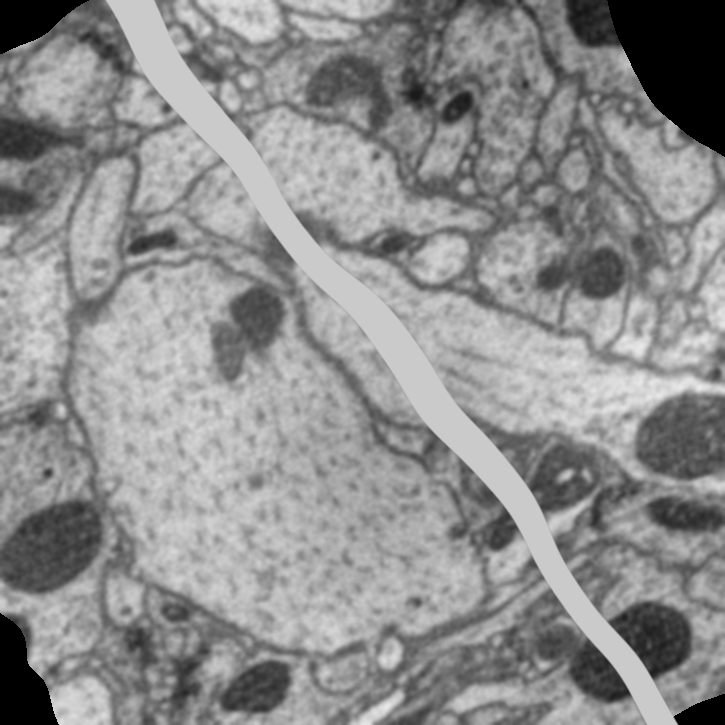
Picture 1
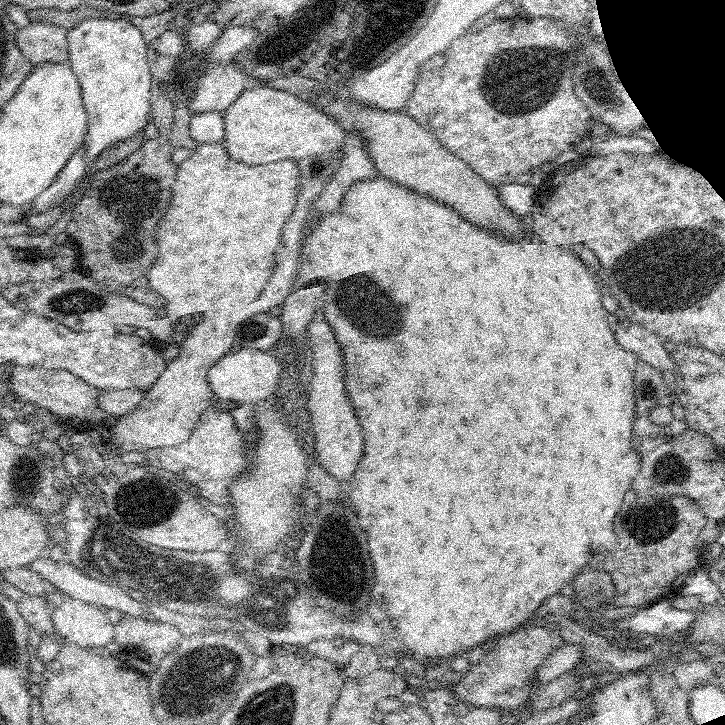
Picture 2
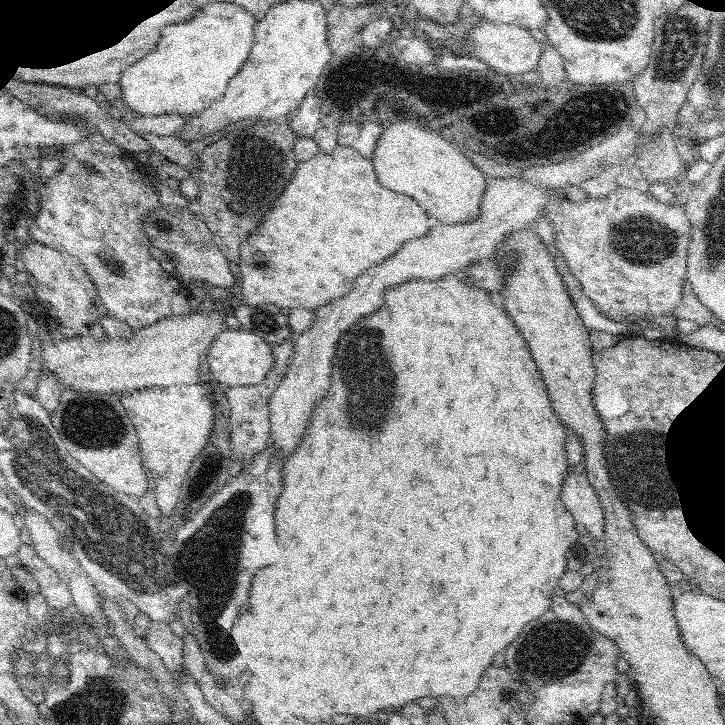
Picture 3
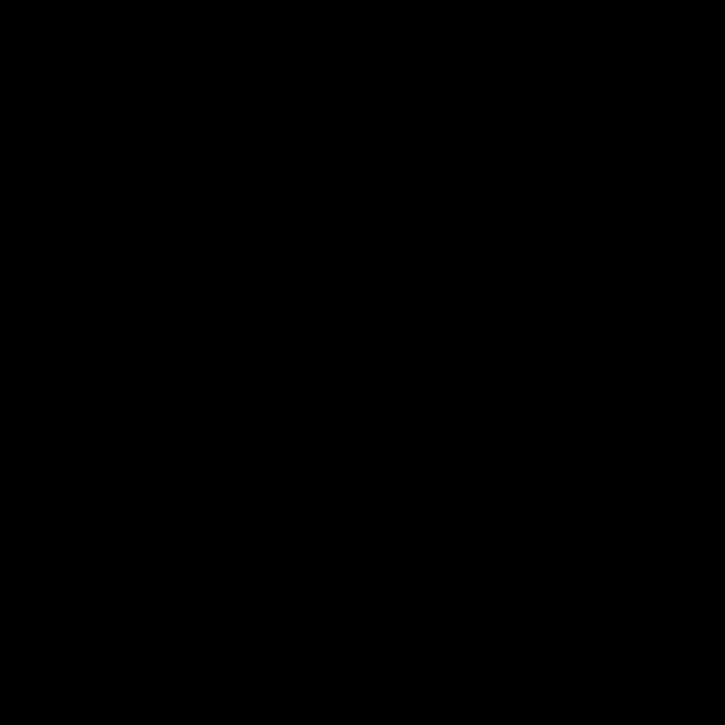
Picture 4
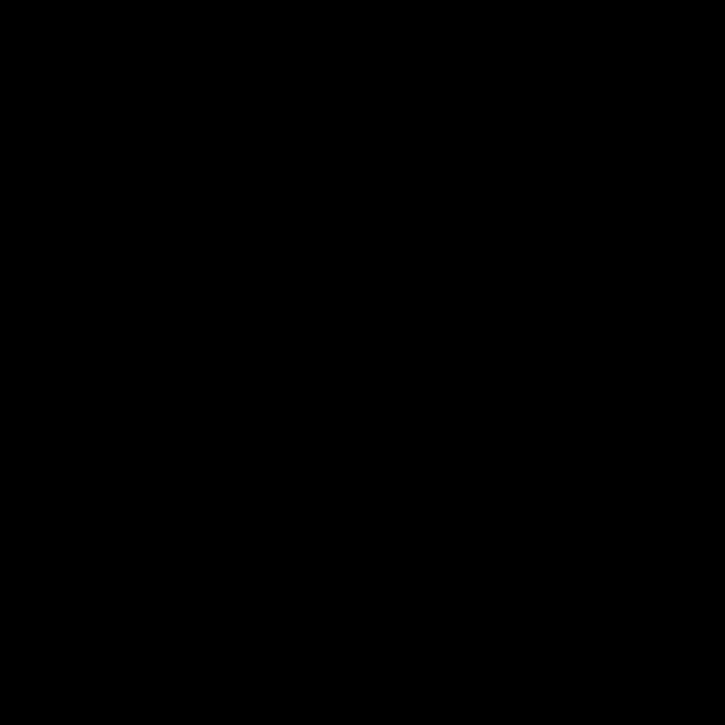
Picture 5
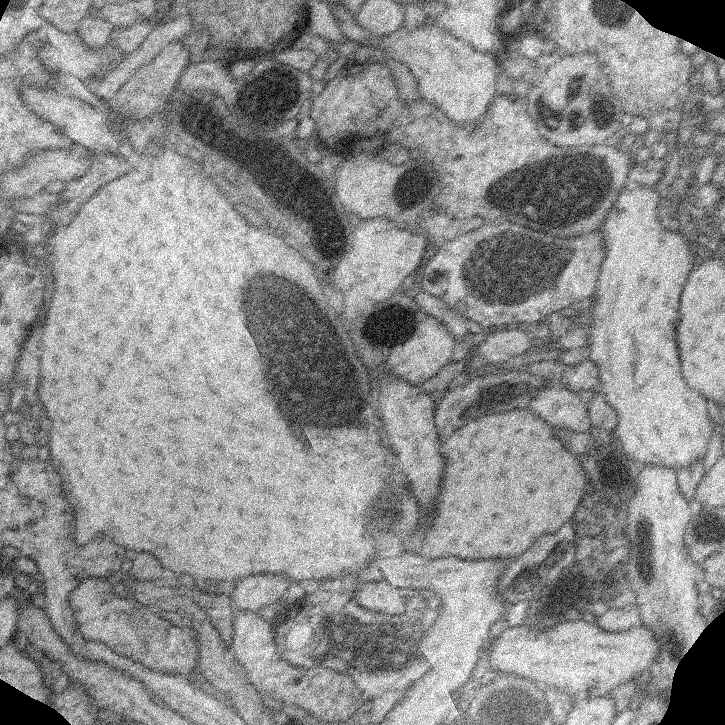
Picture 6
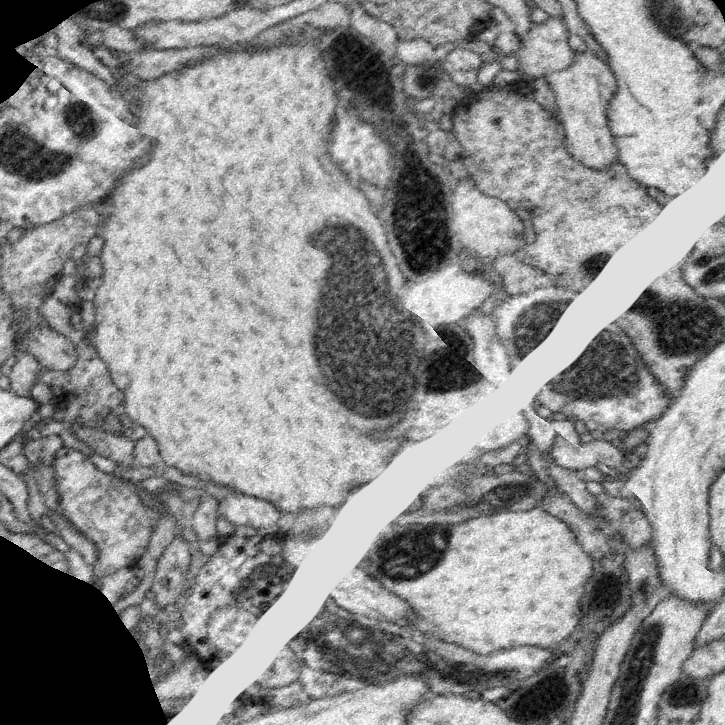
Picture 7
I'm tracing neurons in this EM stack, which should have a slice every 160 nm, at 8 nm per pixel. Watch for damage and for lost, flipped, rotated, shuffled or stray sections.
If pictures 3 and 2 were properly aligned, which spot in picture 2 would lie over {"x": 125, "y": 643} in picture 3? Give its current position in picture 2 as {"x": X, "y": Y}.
{"x": 257, "y": 662}

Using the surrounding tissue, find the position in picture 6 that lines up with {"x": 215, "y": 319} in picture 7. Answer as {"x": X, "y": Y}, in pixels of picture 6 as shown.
{"x": 166, "y": 420}

